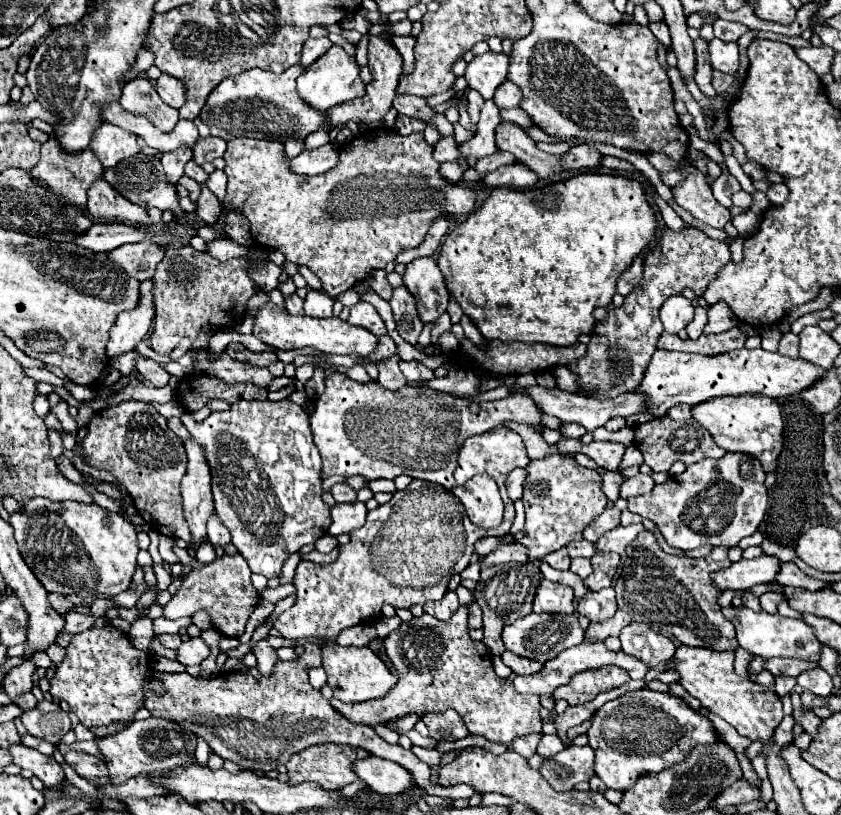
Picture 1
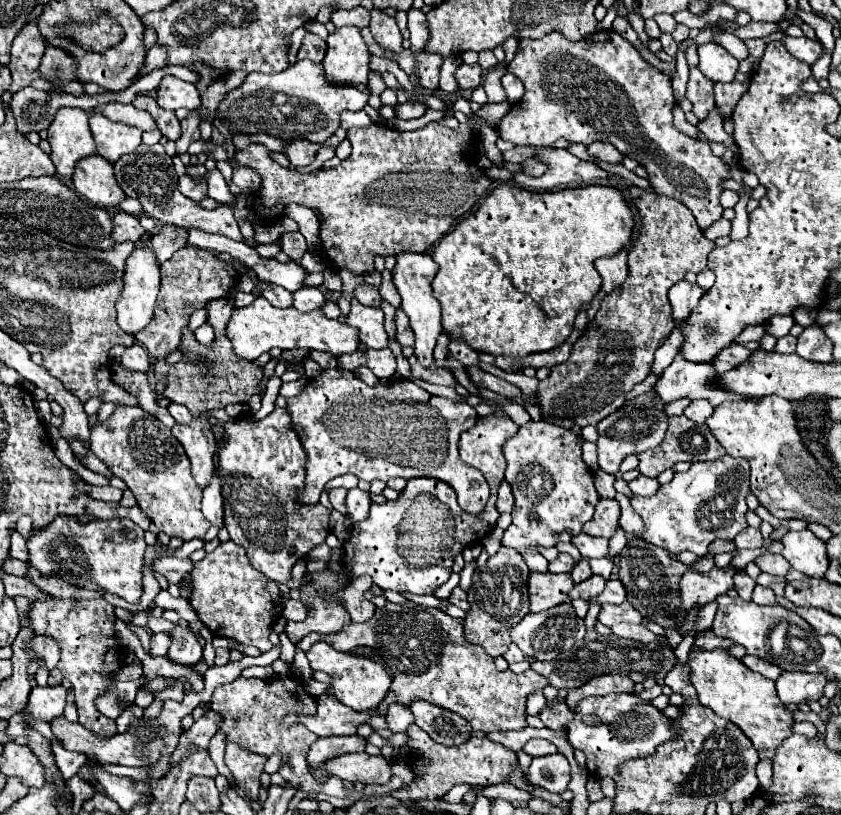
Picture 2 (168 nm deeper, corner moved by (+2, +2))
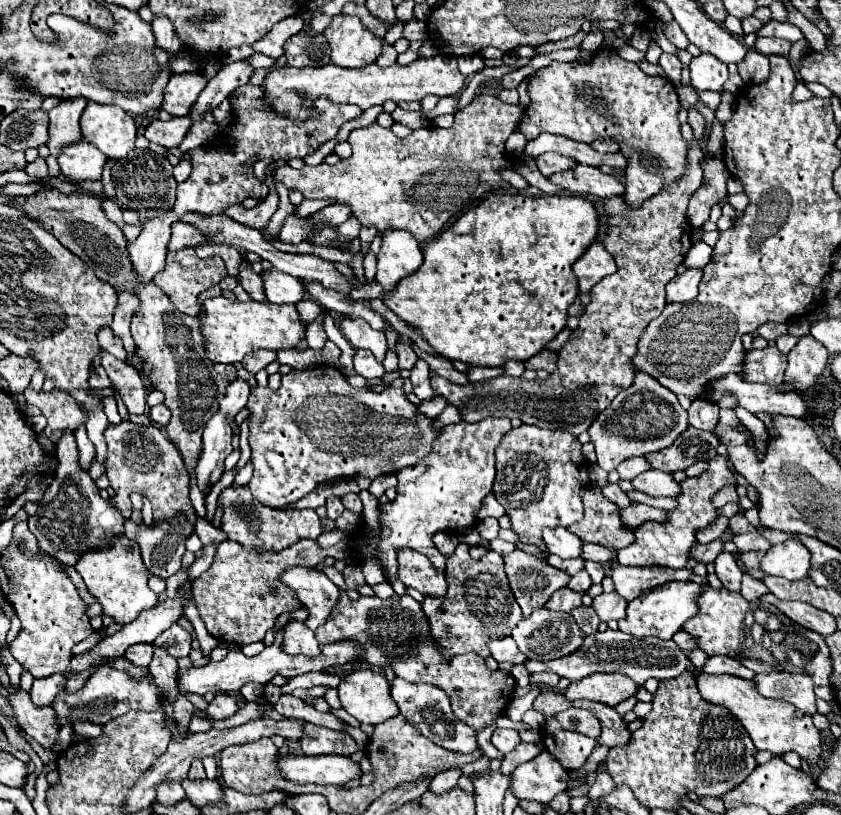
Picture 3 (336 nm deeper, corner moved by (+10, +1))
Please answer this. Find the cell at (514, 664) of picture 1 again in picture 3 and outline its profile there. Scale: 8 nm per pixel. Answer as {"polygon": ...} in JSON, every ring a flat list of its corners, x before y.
{"polygon":[[505,637,505,639,497,639,493,643,489,643,489,649,491,649,491,655,495,657,497,663,501,661,509,661,509,663,525,663,527,657,517,649,515,641,511,637]]}

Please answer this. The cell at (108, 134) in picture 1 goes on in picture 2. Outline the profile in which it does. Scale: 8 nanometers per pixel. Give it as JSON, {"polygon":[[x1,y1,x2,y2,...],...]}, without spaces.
{"polygon":[[93,114,89,126,97,144,97,154,109,162,117,162,123,154,133,152,141,144,141,130,125,126,123,122,113,122,103,114]]}

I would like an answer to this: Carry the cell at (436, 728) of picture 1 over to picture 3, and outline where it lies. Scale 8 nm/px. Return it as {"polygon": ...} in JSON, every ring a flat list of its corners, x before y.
{"polygon":[[395,679,393,685,391,685,391,697,397,703,401,715,423,737,427,737,435,745,441,745,441,747,445,747,449,751,455,751,455,753,469,753,469,751,477,749,475,731,471,727,467,727,465,723,455,719,455,715,451,711,451,705,449,705,449,697,441,689,437,689,433,685,427,685,427,683,409,683,409,681,403,681,403,679]]}

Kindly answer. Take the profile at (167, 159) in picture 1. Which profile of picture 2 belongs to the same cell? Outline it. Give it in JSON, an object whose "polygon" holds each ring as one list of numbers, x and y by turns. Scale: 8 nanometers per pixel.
{"polygon":[[199,110,189,112,189,116,187,116,185,120,181,120,183,134,181,134,181,138,175,142,175,146,177,146,177,152,179,152,179,154,187,152,189,144,201,138,201,134,199,134,199,124,201,124,201,122,203,122,203,114,201,114]]}

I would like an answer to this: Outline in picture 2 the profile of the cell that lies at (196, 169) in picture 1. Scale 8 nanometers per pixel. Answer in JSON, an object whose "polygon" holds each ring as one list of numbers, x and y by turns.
{"polygon":[[215,168,215,170,209,170,205,174,207,182,209,182,209,198,213,198,215,202,219,204,225,204,225,206,231,206,235,204,235,196,229,192,229,186,223,178,223,174]]}

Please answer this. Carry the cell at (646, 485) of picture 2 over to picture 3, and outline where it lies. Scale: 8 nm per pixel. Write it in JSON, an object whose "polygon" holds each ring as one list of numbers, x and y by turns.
{"polygon":[[645,471,641,475,637,475,633,481,631,481,633,489,635,491,641,491,645,495,651,495,651,497,673,497,677,495,679,491,679,483,673,481,673,477,669,473,663,473,663,471]]}

